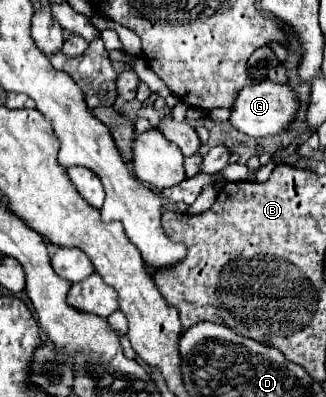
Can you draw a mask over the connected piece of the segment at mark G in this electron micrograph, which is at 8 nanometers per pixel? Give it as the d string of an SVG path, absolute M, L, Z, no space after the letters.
M262 80L258 84L244 86L236 94L236 98L230 106L230 124L248 136L262 138L262 136L282 132L286 128L286 124L294 120L296 110L298 110L296 92L292 92L286 84L274 84L270 80Z

